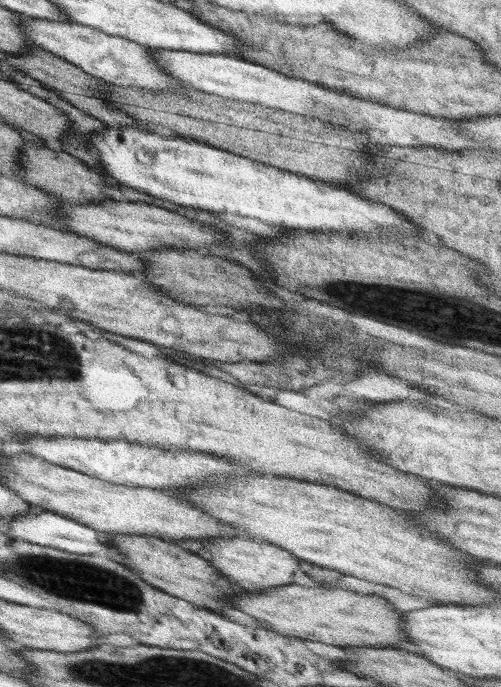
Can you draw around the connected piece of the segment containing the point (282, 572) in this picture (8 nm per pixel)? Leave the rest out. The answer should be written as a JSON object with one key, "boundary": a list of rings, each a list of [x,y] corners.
{"boundary":[[[246,536],[210,538],[210,540],[204,541],[207,541],[210,546],[205,549],[210,554],[210,563],[218,569],[220,574],[228,577],[230,582],[245,589],[246,592],[260,592],[260,590],[268,590],[268,588],[288,586],[288,584],[292,584],[292,580],[307,582],[307,580],[302,580],[304,574],[300,572],[302,560],[275,544],[250,539]]]}

